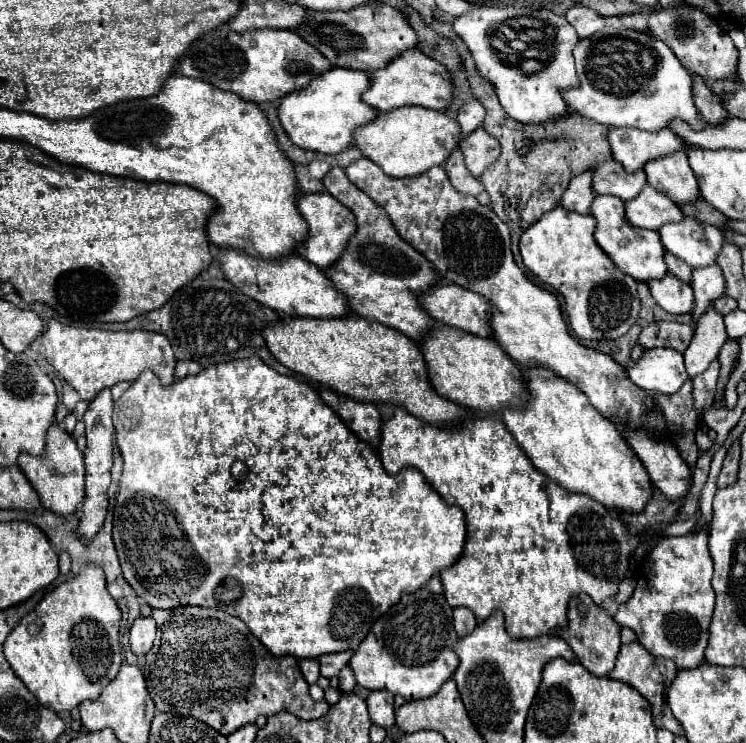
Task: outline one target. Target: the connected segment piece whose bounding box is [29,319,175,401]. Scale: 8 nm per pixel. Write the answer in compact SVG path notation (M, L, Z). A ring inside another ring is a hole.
M57 319L47 323L47 329L37 337L31 351L43 351L47 363L81 395L83 401L91 401L101 389L113 387L119 381L135 381L145 369L151 369L161 385L175 381L175 355L165 335L151 331L107 331L63 325Z

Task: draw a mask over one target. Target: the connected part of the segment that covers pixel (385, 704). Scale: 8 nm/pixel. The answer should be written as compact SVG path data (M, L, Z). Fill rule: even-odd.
M371 691L367 697L367 709L369 709L369 719L373 725L381 727L391 727L395 725L393 717L393 695L387 691Z

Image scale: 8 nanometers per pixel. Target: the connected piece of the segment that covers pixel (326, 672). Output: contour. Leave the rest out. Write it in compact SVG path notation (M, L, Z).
M345 651L345 653L329 653L325 657L319 657L319 663L321 663L321 675L323 677L335 677L347 663L349 663L349 657L353 657L351 651Z

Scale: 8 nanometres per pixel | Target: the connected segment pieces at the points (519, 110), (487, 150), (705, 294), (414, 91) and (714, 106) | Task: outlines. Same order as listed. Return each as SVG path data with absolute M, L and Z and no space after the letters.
M475 7L455 19L455 33L467 43L479 73L495 85L497 97L515 121L529 125L553 123L569 117L561 93L577 87L573 47L577 31L549 9L533 7Z
M479 127L469 133L469 137L463 137L461 153L465 155L465 163L471 175L481 177L481 173L501 155L501 147L493 135Z
M719 265L703 267L693 271L693 291L695 291L695 309L693 309L693 329L697 321L713 301L725 295L725 275Z
M405 51L399 57L395 57L387 67L371 73L371 87L365 91L365 101L375 107L381 113L407 107L407 105L419 105L425 109L435 111L447 111L453 103L453 79L449 77L449 71L439 61L433 61L421 51Z
M693 75L693 99L707 125L721 125L729 119L729 113L723 107L721 99L705 85L703 79L699 79L695 75Z

